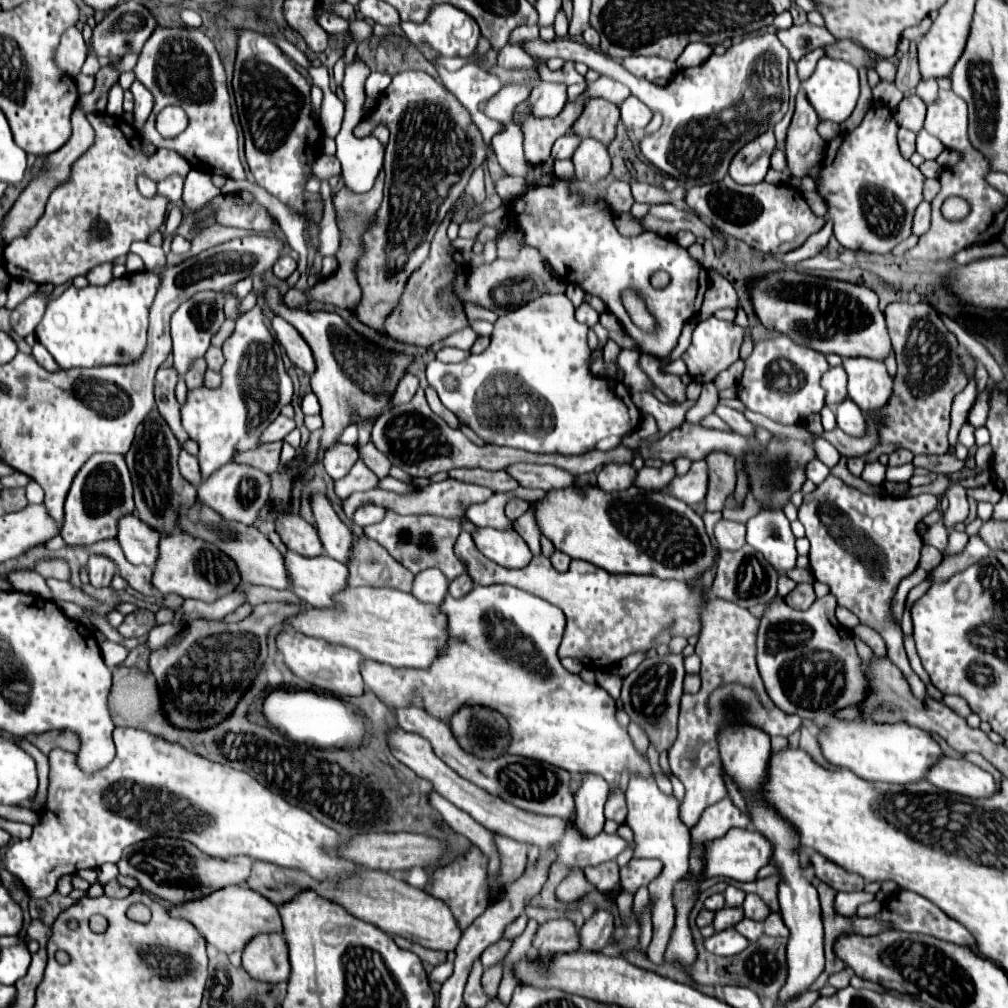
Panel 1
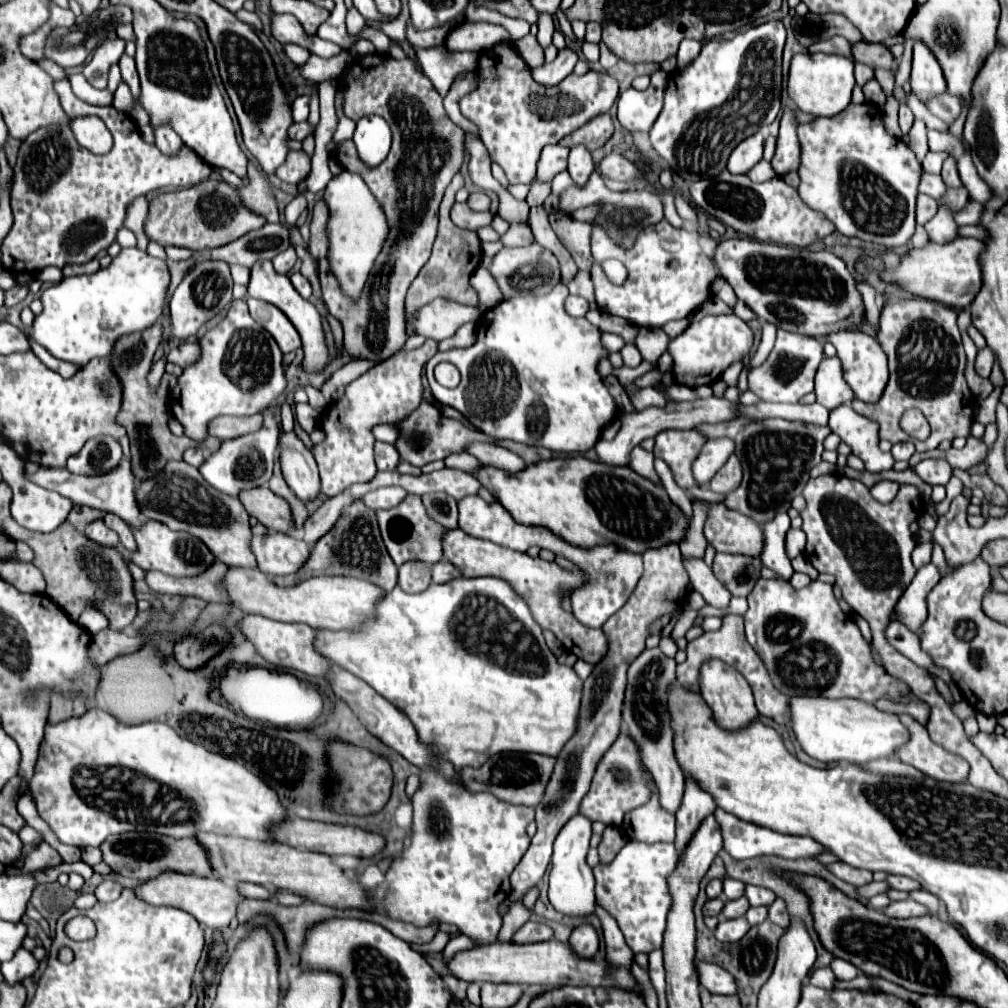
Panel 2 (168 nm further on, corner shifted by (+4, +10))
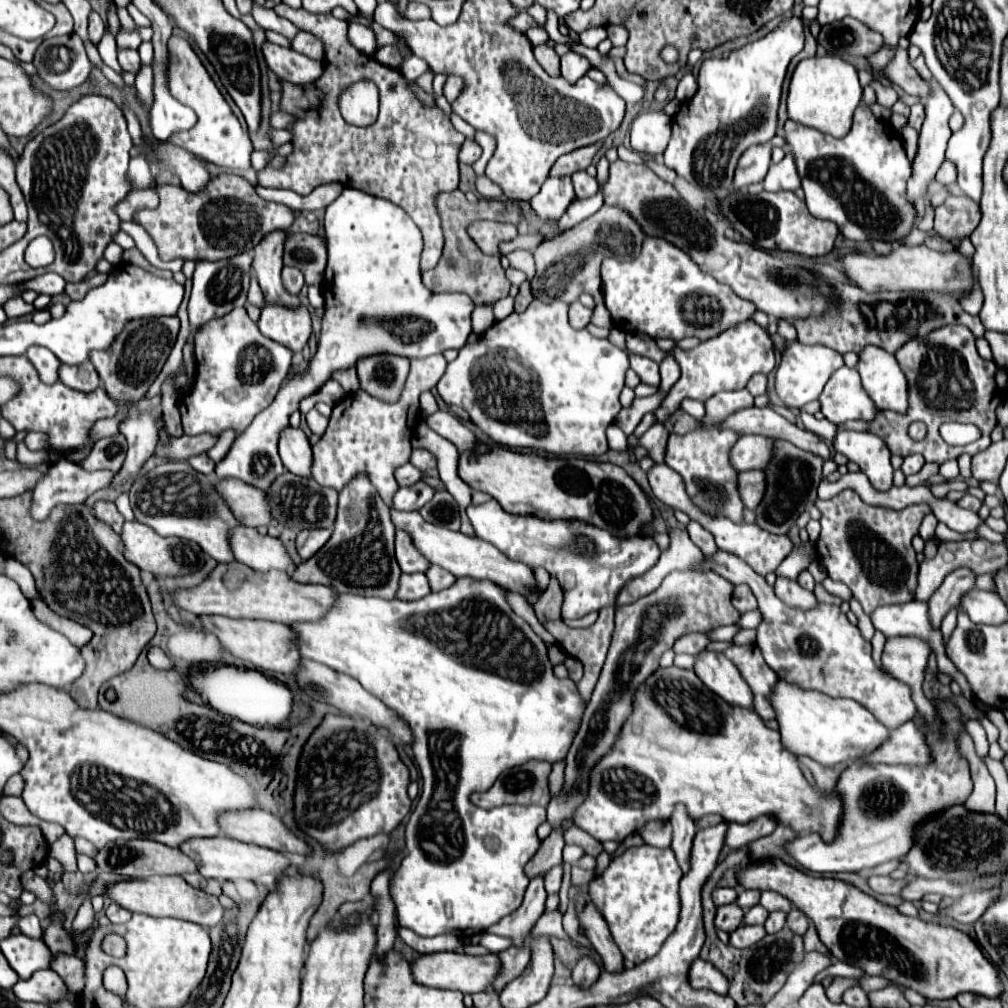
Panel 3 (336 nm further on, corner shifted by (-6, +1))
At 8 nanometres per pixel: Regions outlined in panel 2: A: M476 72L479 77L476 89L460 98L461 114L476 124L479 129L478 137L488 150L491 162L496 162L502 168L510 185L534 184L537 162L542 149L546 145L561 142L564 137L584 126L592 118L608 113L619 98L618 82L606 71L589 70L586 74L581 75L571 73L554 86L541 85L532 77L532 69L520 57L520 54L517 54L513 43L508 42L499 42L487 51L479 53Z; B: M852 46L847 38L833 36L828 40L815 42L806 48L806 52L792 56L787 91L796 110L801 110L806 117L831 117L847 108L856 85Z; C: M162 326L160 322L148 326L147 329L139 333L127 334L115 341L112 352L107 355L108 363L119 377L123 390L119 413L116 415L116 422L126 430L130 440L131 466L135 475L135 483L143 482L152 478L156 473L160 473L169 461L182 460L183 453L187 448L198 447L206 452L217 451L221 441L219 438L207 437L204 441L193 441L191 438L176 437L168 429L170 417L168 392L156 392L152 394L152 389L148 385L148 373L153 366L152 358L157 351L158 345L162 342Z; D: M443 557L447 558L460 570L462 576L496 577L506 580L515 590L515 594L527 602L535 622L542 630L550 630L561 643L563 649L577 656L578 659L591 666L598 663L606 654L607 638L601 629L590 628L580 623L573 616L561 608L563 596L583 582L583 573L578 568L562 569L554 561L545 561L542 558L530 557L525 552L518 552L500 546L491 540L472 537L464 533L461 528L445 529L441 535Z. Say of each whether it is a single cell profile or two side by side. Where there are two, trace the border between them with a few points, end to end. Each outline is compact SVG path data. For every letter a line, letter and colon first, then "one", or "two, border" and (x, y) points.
A: one
B: two, border (806, 52), (824, 51), (844, 55), (852, 59)
C: one
D: one

